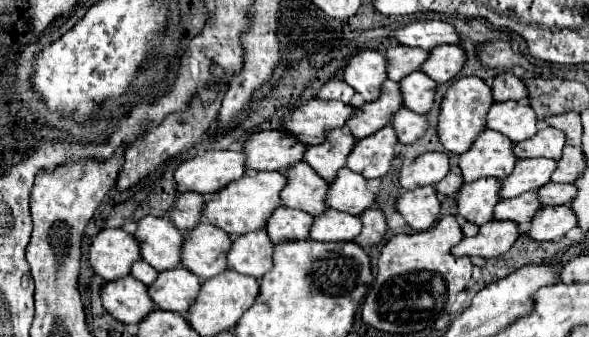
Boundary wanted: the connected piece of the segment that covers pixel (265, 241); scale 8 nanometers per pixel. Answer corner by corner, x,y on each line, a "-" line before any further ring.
265,231
235,237
227,261
229,269
261,279
273,267
273,241

